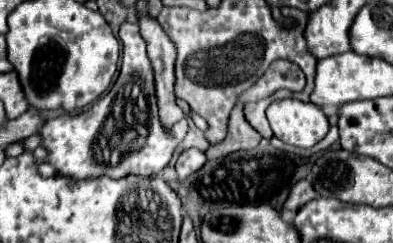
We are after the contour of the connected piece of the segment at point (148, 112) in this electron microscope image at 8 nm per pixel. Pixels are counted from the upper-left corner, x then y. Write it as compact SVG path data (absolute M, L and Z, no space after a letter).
M124 21L118 37L122 41L122 69L112 89L92 103L90 111L78 115L60 115L42 127L42 147L50 151L48 161L60 175L72 179L92 179L108 175L120 179L124 175L156 175L172 159L176 145L188 131L186 118L174 123L170 129L160 125L154 71L146 53L146 43L136 23Z

